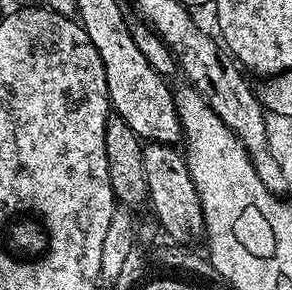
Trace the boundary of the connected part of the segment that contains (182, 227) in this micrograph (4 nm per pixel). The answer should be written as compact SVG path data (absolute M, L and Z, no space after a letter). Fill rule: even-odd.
M147 142L142 148L144 157L144 181L148 181L148 207L154 210L158 223L171 235L175 244L194 245L203 238L206 230L200 197L192 175L188 173L185 154L169 143Z

